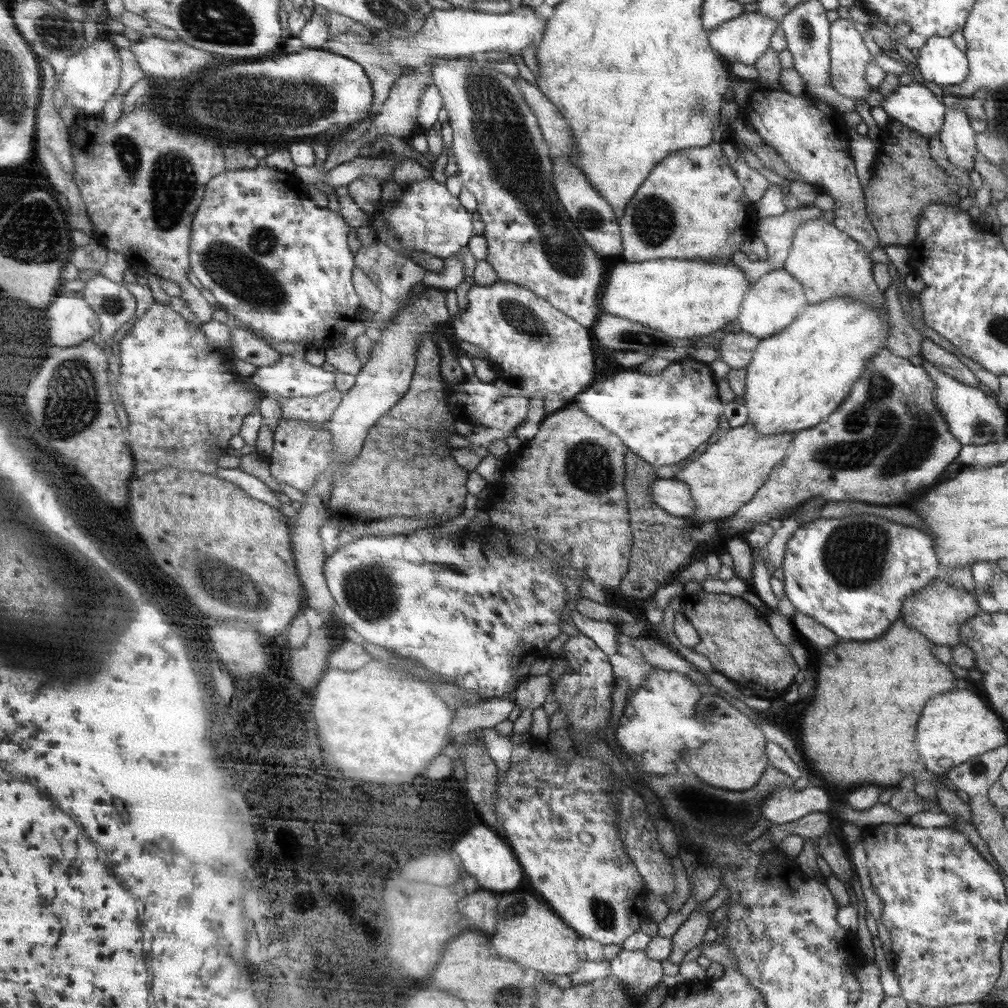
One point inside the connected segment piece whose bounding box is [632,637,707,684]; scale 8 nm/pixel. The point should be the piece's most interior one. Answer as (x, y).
(659, 655)

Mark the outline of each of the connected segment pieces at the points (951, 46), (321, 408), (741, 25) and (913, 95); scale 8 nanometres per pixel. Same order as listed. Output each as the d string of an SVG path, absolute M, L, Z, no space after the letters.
M933 36L927 40L927 44L919 48L917 58L920 75L928 82L936 82L938 85L960 84L966 80L970 70L969 60L950 37Z
M333 388L328 392L322 392L318 396L286 397L274 394L280 403L282 417L312 422L316 428L324 428L326 421L338 408L343 394Z
M758 11L744 12L738 18L723 22L712 30L711 46L720 58L729 60L726 64L732 64L734 67L736 62L740 62L746 66L754 66L756 61L771 48L773 34L779 30L779 25L780 22L776 19Z
M912 81L910 85L900 85L882 103L890 120L903 125L930 139L942 128L947 106L922 83Z

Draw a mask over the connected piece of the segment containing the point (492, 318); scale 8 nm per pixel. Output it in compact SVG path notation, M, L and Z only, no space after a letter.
M498 281L490 286L472 286L467 297L466 308L452 320L454 334L460 341L474 344L484 351L482 359L486 359L496 371L497 377L504 379L511 387L527 390L530 398L534 392L540 392L542 400L548 392L556 392L567 404L572 404L573 398L594 382L596 354L591 330L560 309L552 307L546 299L539 298L535 291L516 283Z

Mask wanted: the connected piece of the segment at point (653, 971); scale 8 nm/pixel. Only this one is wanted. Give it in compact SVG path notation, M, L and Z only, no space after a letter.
M622 948L620 953L611 960L611 974L618 977L626 986L627 993L638 1002L637 998L642 994L662 984L664 973L662 961L652 960L644 951L631 951Z

